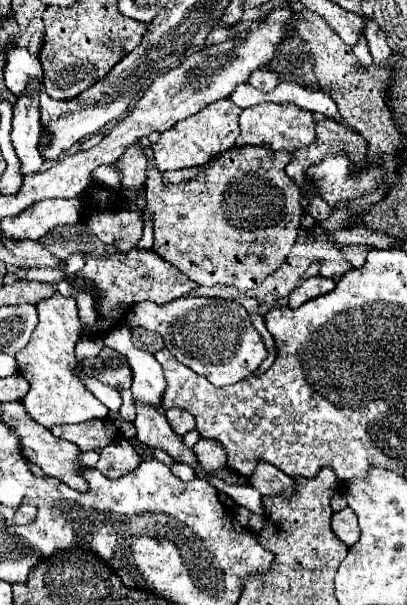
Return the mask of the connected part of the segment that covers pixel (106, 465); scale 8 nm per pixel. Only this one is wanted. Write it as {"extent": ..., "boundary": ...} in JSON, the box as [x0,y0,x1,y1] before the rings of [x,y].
{"extent":[97,438,141,478],"boundary":[[[119,438],[101,450],[101,458],[97,462],[97,470],[103,472],[107,478],[121,478],[135,470],[141,462],[141,456],[131,446],[129,440]]]}

